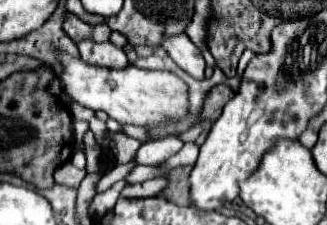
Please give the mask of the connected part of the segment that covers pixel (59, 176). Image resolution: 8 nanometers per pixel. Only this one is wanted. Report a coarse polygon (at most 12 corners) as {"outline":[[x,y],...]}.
{"outline":[[71,162],[55,172],[55,182],[79,188],[85,170],[75,168]]}

